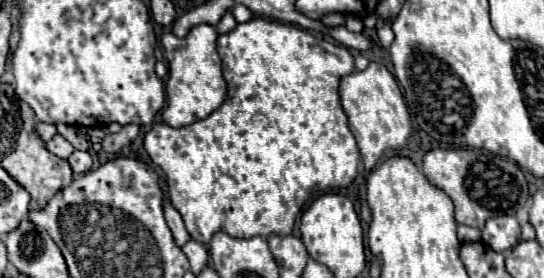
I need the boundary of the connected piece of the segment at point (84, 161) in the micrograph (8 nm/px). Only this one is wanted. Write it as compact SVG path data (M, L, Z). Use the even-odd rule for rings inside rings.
M76 150L76 152L70 154L68 164L72 166L72 172L74 172L76 176L80 176L80 174L84 174L84 172L90 170L90 166L92 166L92 158L90 158L88 152L78 152L78 150Z

